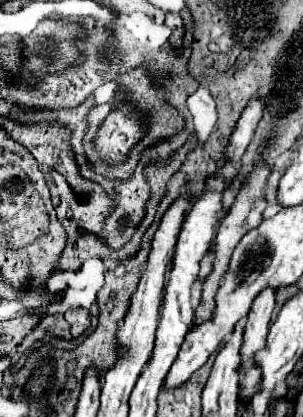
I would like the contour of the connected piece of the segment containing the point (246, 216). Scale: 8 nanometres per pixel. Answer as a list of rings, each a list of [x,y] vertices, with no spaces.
[[[258,165],[248,181],[248,185],[240,191],[240,195],[236,197],[234,205],[230,207],[230,213],[222,219],[220,227],[218,227],[218,235],[216,235],[216,261],[214,261],[214,269],[212,273],[208,275],[208,279],[204,281],[204,289],[202,289],[202,303],[200,307],[196,309],[196,317],[194,317],[194,323],[200,323],[200,319],[208,319],[208,315],[212,315],[212,303],[214,303],[214,295],[216,295],[216,287],[224,275],[224,271],[228,269],[228,259],[236,247],[236,243],[242,239],[242,235],[246,231],[250,231],[252,227],[260,225],[262,221],[262,211],[266,209],[266,199],[264,199],[264,187],[266,187],[266,181],[268,181],[268,167],[264,165]]]

